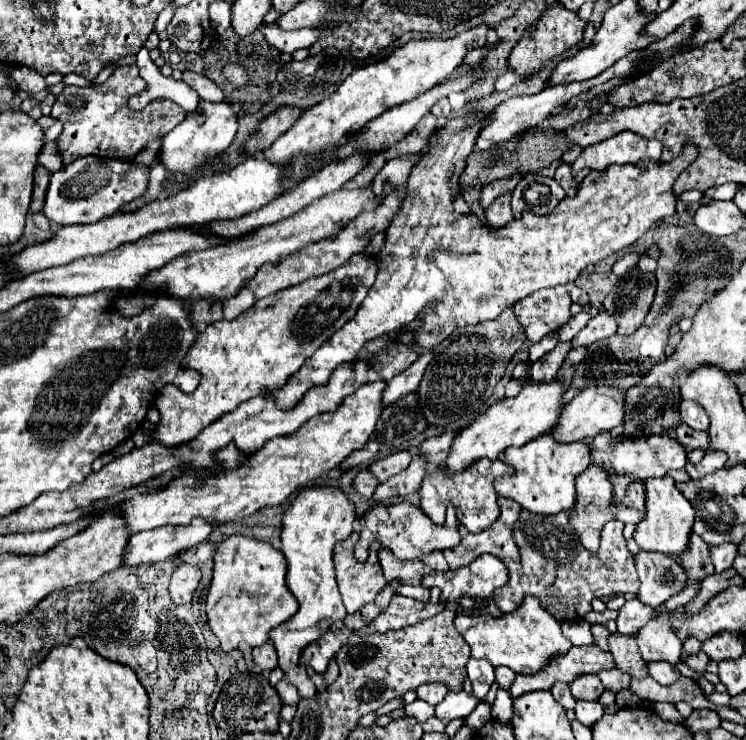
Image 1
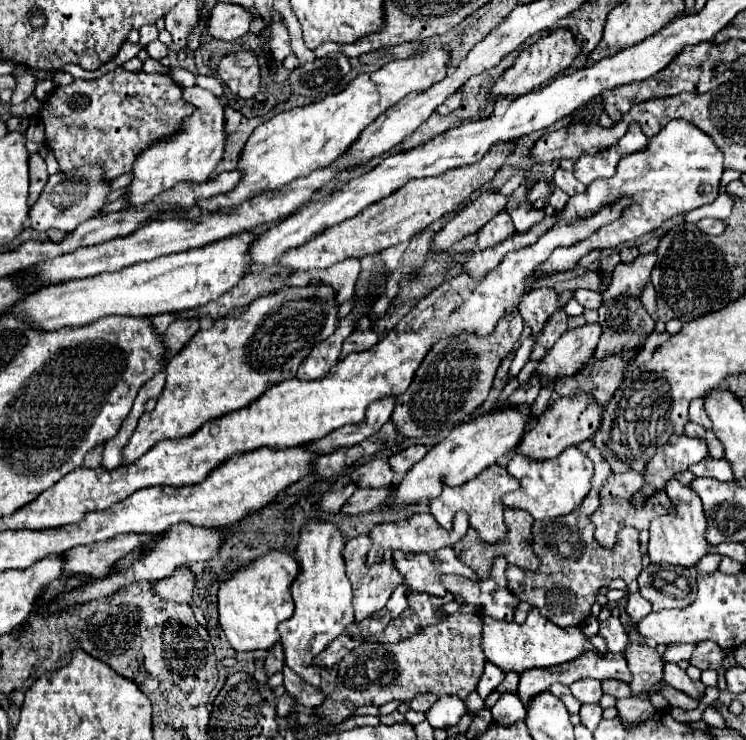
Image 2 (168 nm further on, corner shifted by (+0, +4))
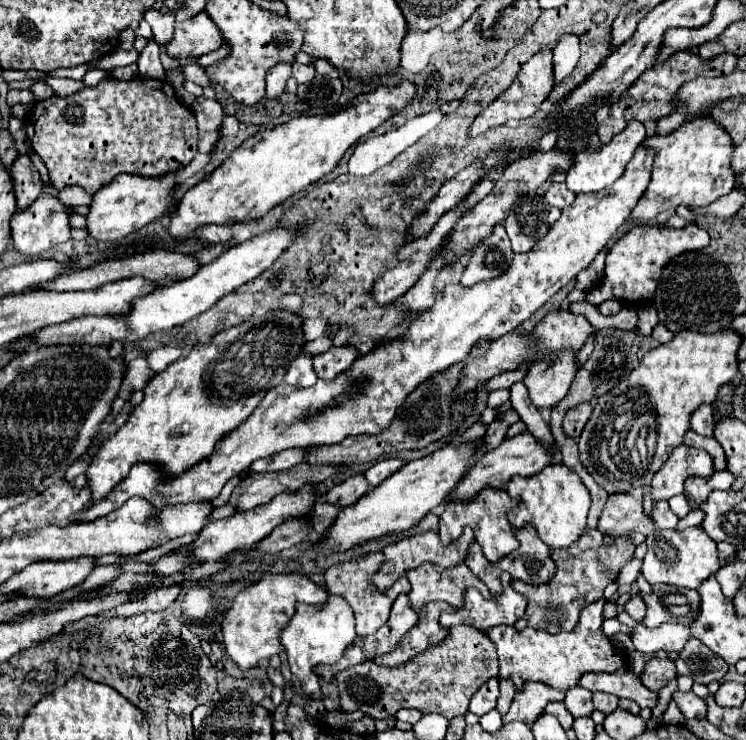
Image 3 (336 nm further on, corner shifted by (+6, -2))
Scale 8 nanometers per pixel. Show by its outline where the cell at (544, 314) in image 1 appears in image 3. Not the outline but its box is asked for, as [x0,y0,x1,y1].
[488,390,510,408]

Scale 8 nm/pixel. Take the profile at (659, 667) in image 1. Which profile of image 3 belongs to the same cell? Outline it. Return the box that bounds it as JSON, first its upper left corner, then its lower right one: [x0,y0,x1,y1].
[672,690,706,720]

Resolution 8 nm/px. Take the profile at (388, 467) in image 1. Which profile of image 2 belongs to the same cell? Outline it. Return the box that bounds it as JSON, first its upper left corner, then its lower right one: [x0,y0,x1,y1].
[350,458,396,488]

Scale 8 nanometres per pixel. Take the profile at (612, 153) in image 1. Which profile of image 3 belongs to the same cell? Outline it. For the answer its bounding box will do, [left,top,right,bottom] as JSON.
[566,120,646,194]

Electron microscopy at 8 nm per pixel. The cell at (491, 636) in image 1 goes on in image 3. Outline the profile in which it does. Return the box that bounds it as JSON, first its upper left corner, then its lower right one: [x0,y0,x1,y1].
[486,598,626,690]

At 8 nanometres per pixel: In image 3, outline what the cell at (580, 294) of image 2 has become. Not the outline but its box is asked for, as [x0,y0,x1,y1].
[598,300,622,316]

